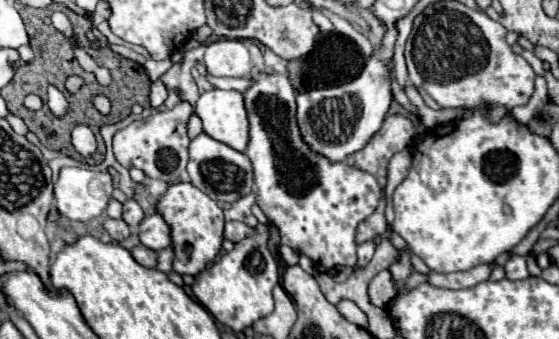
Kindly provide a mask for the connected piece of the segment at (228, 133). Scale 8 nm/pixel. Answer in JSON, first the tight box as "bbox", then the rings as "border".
{"bbox":[195,89,249,151],"border":[[[211,89],[199,97],[195,113],[209,137],[233,147],[235,151],[245,151],[249,139],[249,121],[243,95],[239,91]]]}

